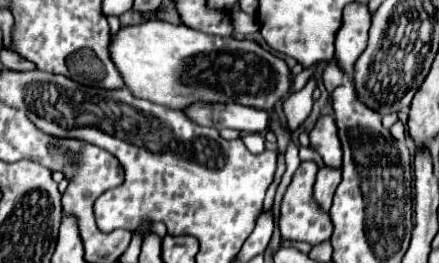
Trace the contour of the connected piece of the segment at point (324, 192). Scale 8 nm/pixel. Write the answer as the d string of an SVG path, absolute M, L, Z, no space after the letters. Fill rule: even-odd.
M322 167L316 175L316 183L314 183L314 201L318 203L318 207L322 211L330 211L330 205L332 205L332 195L340 183L340 169L334 171L334 169L328 169L328 167Z

